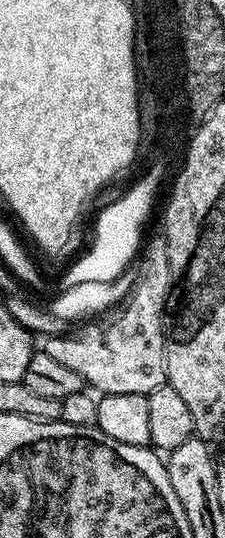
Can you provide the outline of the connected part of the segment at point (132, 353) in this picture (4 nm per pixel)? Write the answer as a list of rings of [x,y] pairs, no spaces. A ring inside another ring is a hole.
[[[156,241],[142,251],[144,268],[139,269],[135,286],[123,304],[124,312],[109,325],[105,331],[95,331],[92,327],[84,327],[73,335],[52,335],[42,349],[69,369],[74,369],[78,377],[84,379],[85,384],[93,392],[100,395],[117,395],[118,393],[150,394],[154,389],[165,386],[168,374],[166,373],[166,353],[164,352],[164,306],[172,288],[172,274],[168,264],[168,248],[163,242]]]

